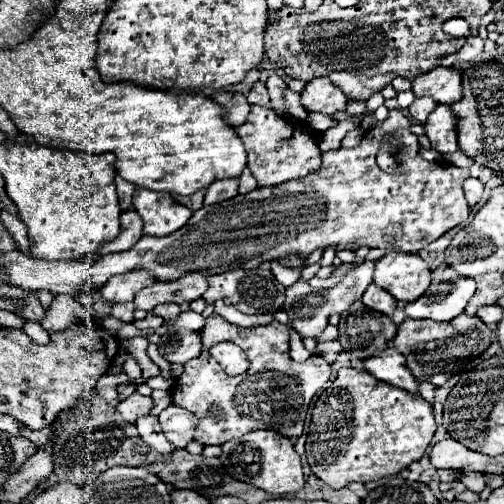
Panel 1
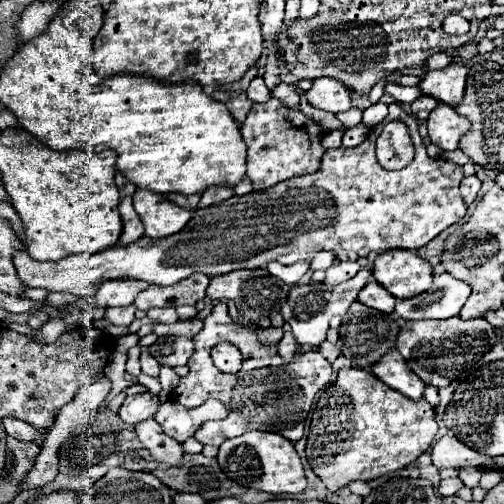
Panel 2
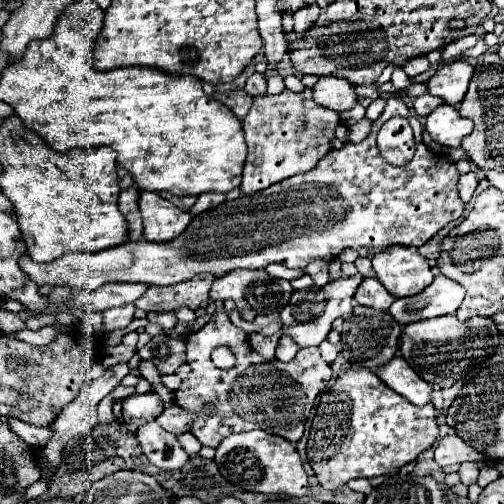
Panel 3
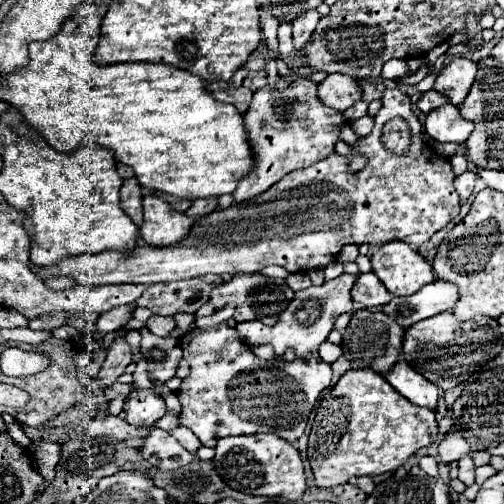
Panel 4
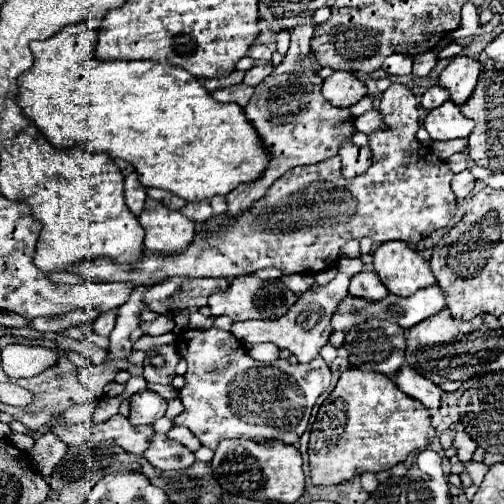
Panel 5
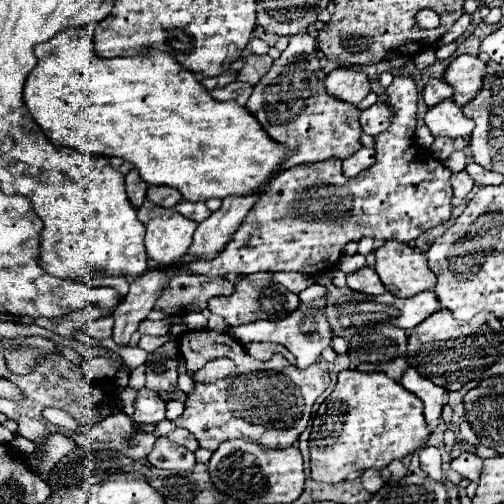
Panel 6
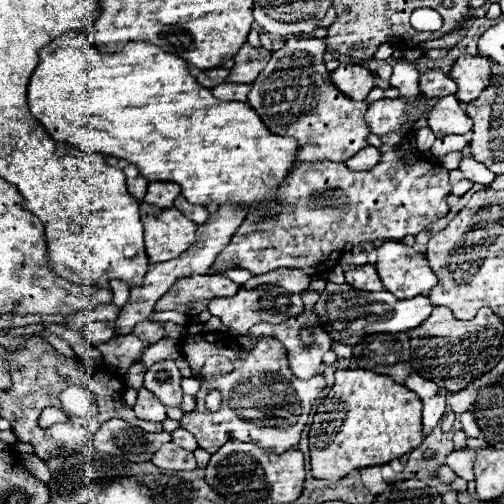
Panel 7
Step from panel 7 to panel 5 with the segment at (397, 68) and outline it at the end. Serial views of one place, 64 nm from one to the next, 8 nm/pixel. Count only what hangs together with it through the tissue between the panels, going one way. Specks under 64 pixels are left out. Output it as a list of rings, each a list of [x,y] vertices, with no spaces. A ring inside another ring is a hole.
[[[392,84],[382,94],[380,112],[384,112],[384,122],[388,124],[388,128],[370,134],[372,166],[364,174],[352,180],[346,180],[342,176],[339,157],[328,158],[312,166],[298,166],[286,172],[284,176],[280,176],[248,212],[236,218],[218,236],[214,236],[212,240],[194,238],[192,246],[186,248],[184,254],[180,256],[144,256],[138,268],[116,266],[112,264],[112,260],[88,260],[88,262],[74,266],[72,272],[82,274],[88,282],[128,282],[130,280],[132,284],[156,284],[158,280],[172,278],[172,276],[236,278],[236,276],[252,274],[268,266],[274,266],[282,270],[284,274],[294,274],[294,272],[316,274],[320,270],[332,268],[338,262],[340,248],[352,238],[360,240],[364,236],[370,236],[378,244],[388,242],[388,240],[402,240],[408,244],[418,242],[430,232],[448,226],[450,218],[456,212],[456,200],[450,188],[450,180],[454,176],[450,166],[442,162],[436,154],[432,154],[432,150],[424,148],[416,138],[416,130],[420,126],[416,106],[418,106],[416,96],[404,84]]]

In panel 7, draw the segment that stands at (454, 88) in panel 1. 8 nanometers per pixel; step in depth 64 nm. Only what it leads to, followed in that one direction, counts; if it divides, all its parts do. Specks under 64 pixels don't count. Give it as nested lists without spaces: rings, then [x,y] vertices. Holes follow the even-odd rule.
[[[460,56],[450,70],[450,76],[458,84],[456,98],[468,104],[480,96],[480,92],[492,80],[492,62],[484,56]]]

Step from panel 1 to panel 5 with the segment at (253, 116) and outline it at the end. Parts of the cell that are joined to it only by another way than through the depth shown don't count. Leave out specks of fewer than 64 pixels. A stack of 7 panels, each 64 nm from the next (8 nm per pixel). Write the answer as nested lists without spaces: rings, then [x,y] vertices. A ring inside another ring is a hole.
[[[312,18],[300,22],[292,30],[290,48],[284,60],[278,66],[274,66],[272,74],[256,86],[248,106],[244,108],[248,120],[254,124],[256,132],[260,134],[264,146],[270,150],[270,156],[272,156],[270,168],[266,168],[260,180],[252,184],[244,184],[226,196],[226,204],[228,204],[226,212],[212,216],[210,220],[204,222],[204,228],[200,232],[204,238],[206,234],[208,238],[216,236],[216,232],[220,232],[220,226],[226,220],[232,220],[242,212],[246,212],[256,200],[260,200],[266,194],[268,186],[272,186],[272,182],[278,180],[288,170],[296,166],[308,166],[308,164],[328,160],[340,152],[340,146],[352,144],[352,136],[356,134],[354,116],[350,114],[348,108],[332,106],[322,96],[322,78],[314,68],[314,56],[310,48],[312,32],[314,32]]]

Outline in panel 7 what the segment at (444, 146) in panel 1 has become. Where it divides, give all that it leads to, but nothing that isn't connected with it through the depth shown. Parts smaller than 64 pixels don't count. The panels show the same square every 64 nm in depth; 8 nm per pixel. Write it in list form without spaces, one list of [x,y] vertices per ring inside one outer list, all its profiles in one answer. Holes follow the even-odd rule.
[[[450,94],[440,98],[436,106],[428,112],[428,126],[432,128],[436,138],[442,138],[448,134],[466,134],[472,128],[472,120],[464,112],[456,96]]]

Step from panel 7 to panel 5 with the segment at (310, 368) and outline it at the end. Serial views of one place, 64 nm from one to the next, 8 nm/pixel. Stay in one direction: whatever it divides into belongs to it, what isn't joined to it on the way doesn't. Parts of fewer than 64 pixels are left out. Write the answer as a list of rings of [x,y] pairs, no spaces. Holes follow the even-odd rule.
[[[336,274],[336,278],[328,286],[320,288],[318,292],[302,294],[298,298],[298,302],[282,318],[276,318],[276,320],[248,320],[248,322],[240,322],[240,324],[232,324],[232,334],[242,344],[274,343],[278,348],[286,348],[290,354],[294,354],[300,364],[310,364],[318,356],[320,348],[324,344],[328,344],[328,338],[334,332],[332,326],[330,326],[330,316],[336,310],[338,302],[348,294],[348,280],[350,280],[350,276]]]

